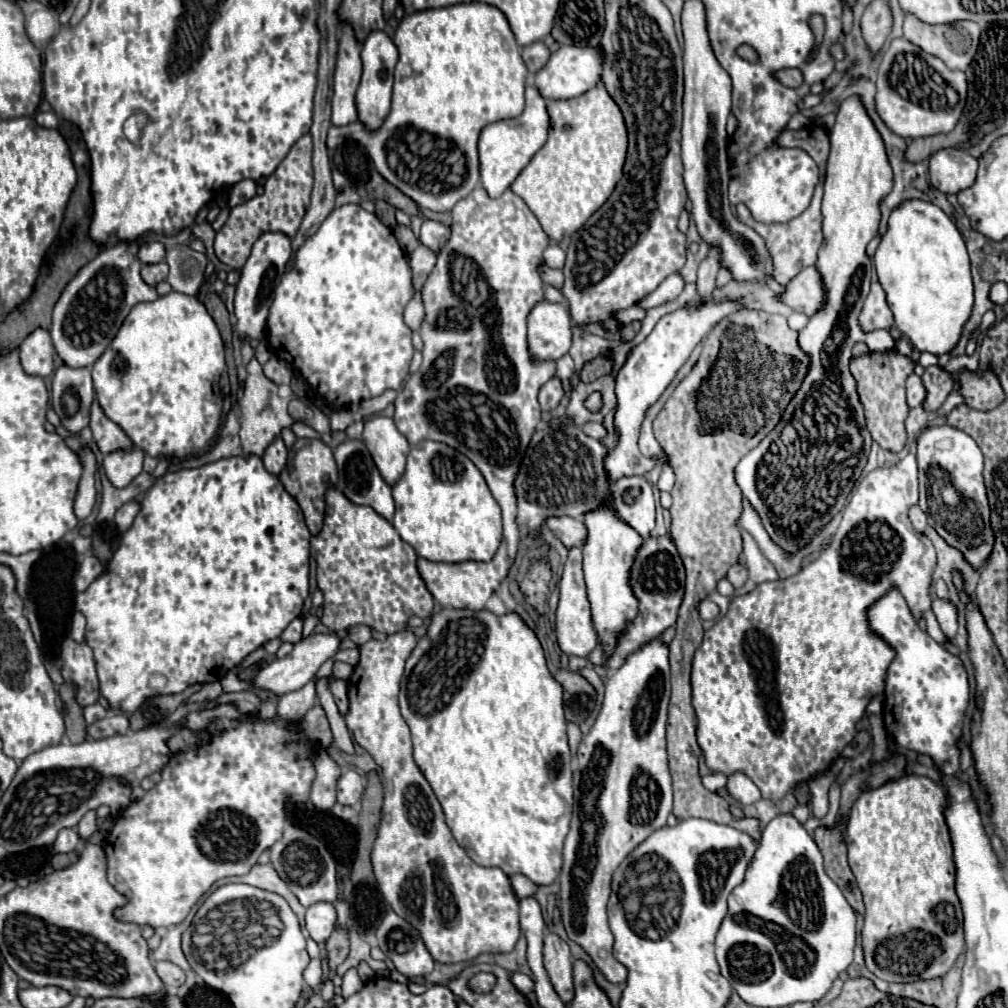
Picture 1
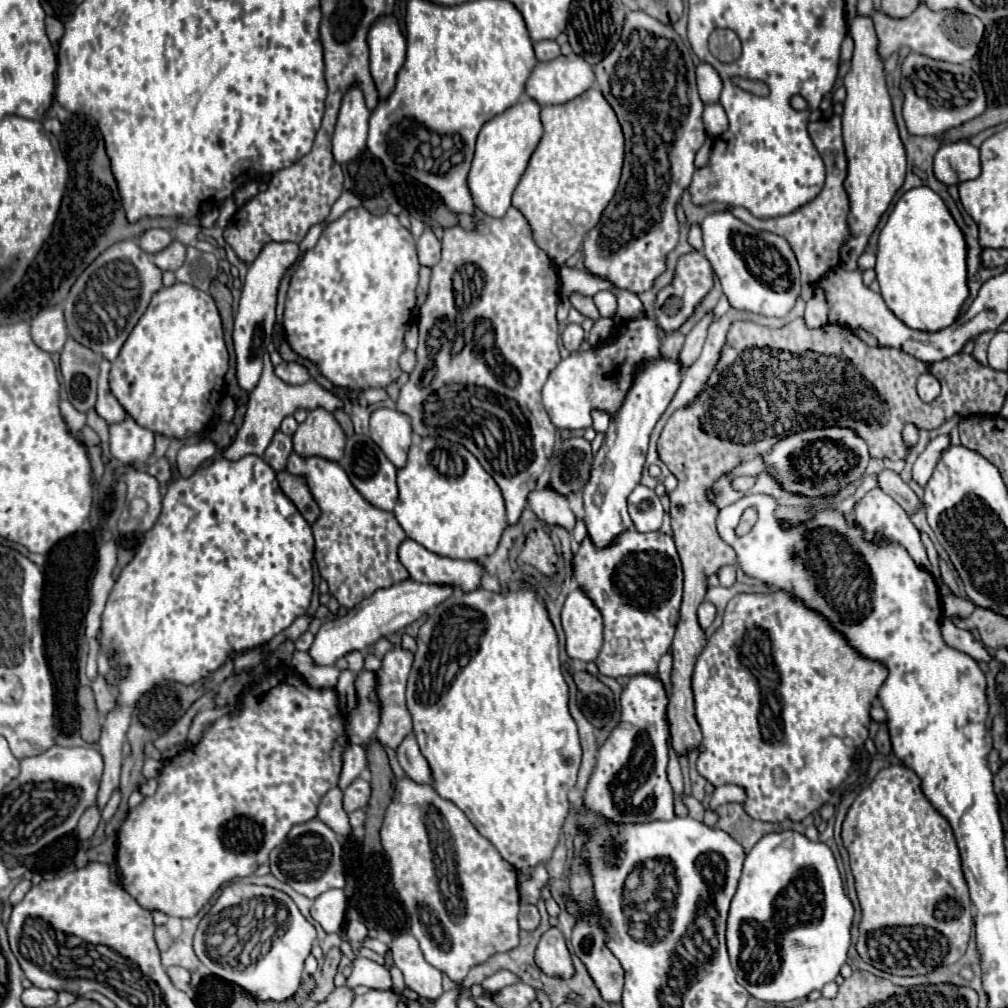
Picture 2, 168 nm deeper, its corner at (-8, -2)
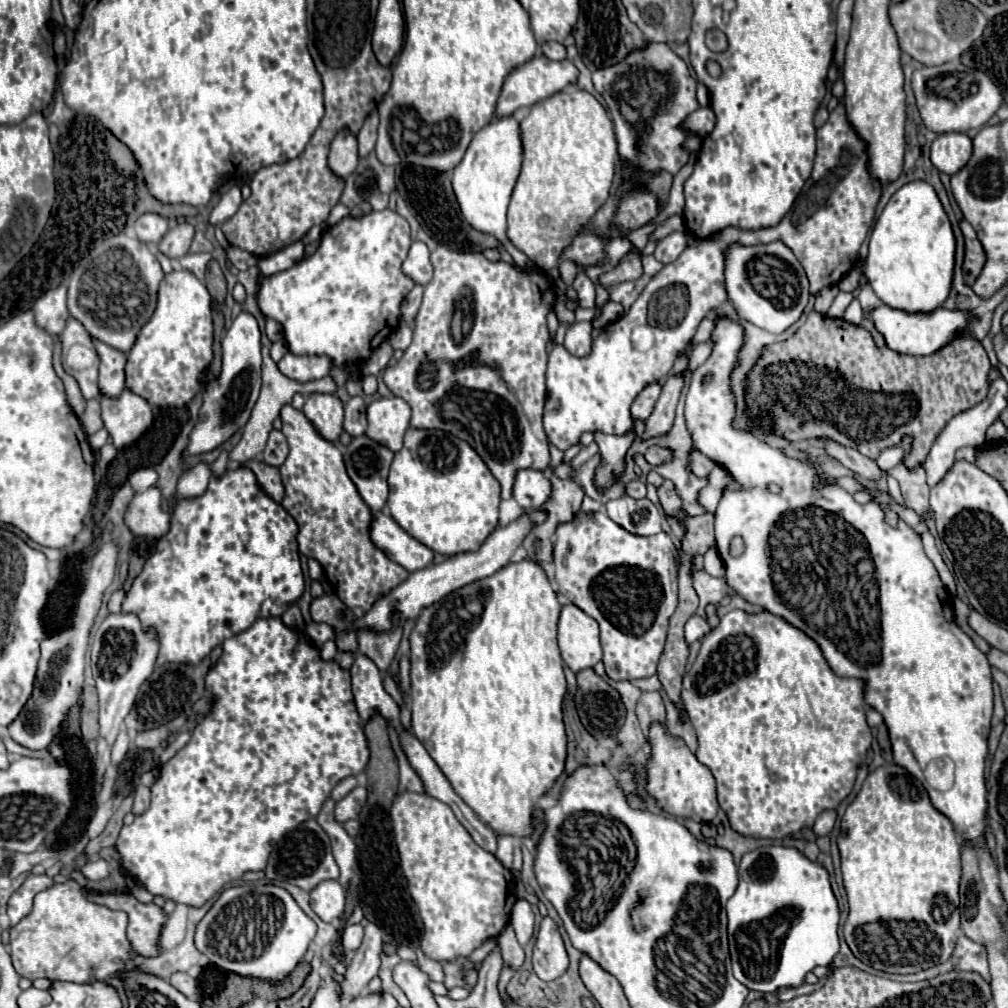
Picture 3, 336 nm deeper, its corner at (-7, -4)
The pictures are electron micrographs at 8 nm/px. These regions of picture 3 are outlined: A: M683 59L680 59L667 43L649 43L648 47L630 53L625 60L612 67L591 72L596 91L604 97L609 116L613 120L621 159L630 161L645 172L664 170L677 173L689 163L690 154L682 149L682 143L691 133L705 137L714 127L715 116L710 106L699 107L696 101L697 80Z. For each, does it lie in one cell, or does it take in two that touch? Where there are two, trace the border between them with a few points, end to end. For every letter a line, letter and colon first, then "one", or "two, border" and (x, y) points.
A: two, border (699, 108), (695, 108), (679, 123), (683, 128), (691, 132)

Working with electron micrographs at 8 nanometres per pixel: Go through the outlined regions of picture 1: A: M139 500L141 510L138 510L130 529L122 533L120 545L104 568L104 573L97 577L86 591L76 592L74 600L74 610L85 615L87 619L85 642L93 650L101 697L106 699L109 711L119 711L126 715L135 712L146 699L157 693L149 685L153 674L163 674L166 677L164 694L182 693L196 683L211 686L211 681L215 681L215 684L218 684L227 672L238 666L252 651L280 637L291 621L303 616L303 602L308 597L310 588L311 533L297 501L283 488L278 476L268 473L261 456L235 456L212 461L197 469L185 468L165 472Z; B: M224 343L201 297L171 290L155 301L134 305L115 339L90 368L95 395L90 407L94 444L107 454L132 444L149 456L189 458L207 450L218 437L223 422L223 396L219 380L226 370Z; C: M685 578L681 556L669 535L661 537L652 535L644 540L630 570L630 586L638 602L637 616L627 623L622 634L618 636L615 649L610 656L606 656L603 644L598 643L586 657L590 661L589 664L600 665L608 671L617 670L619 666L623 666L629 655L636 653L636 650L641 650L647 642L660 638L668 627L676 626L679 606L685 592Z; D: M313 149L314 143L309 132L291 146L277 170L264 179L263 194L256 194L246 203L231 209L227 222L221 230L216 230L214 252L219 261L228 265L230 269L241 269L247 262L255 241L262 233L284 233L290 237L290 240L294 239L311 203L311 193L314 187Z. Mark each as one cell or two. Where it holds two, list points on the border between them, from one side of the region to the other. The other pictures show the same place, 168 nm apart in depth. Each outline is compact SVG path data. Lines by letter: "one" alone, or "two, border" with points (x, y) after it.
A: one
B: two, border (97, 398), (102, 410), (129, 437), (132, 443)
C: one
D: one

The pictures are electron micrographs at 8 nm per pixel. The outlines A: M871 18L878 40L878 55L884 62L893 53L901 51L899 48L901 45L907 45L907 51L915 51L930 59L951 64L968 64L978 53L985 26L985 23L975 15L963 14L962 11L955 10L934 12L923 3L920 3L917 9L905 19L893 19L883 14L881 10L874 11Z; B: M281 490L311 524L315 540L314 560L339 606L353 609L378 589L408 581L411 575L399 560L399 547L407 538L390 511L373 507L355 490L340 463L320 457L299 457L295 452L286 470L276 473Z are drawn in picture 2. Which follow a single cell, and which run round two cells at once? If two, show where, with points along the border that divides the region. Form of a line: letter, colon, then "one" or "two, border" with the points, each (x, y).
A: one
B: two, border (286, 470), (302, 474), (306, 478), (310, 493), (320, 509), (320, 514), (311, 524)

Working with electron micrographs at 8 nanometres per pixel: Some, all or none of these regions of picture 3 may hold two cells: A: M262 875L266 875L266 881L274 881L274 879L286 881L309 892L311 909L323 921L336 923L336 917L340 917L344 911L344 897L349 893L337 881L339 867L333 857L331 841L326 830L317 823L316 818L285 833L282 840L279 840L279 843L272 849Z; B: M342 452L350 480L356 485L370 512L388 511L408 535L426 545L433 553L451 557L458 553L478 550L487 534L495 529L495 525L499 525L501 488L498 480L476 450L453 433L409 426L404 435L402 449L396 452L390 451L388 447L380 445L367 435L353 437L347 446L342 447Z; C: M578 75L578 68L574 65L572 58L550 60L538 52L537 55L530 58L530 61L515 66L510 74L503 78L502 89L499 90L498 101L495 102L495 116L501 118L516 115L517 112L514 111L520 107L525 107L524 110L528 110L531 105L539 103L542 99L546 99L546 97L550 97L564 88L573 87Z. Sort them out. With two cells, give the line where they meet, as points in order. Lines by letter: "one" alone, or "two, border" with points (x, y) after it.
A: two, border (336, 880), (332, 878), (320, 880), (308, 891)
B: two, border (394, 452), (386, 475), (388, 486), (386, 510)
C: one

